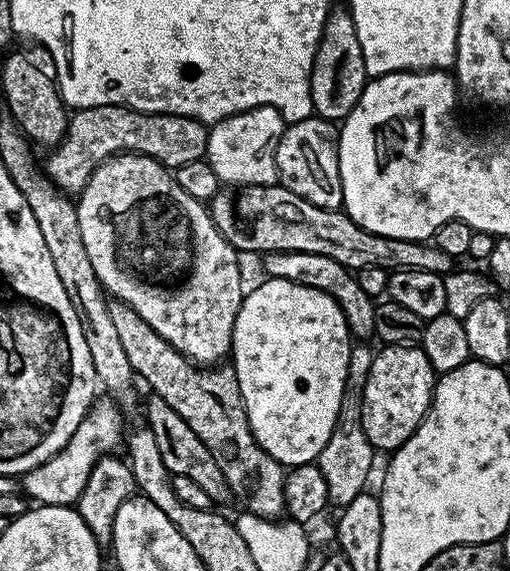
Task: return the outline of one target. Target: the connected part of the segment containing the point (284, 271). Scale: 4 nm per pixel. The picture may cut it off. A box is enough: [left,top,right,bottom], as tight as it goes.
[264,252,377,342]

